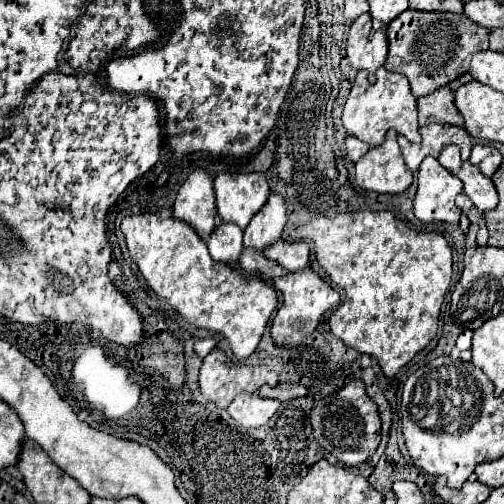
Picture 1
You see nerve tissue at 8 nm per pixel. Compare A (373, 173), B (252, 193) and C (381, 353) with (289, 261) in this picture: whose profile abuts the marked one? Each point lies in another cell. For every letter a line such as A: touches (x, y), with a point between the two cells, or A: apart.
A: apart
B: apart
C: touches (301, 241)

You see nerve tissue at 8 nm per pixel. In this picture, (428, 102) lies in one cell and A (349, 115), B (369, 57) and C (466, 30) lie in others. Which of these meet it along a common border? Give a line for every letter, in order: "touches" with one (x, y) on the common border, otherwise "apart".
A: touches (417, 113)
B: apart
C: touches (432, 92)

